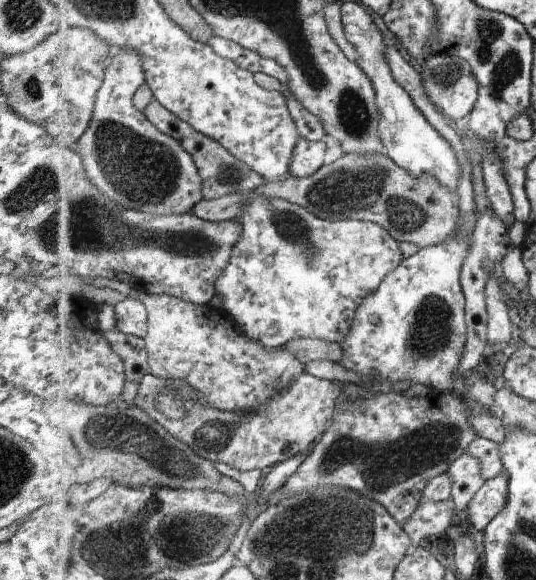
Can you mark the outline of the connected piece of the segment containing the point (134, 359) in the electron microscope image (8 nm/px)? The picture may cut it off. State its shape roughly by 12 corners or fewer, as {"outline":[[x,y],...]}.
{"outline":[[104,333],[124,360],[123,399],[135,403],[140,382],[150,373],[144,339]]}

